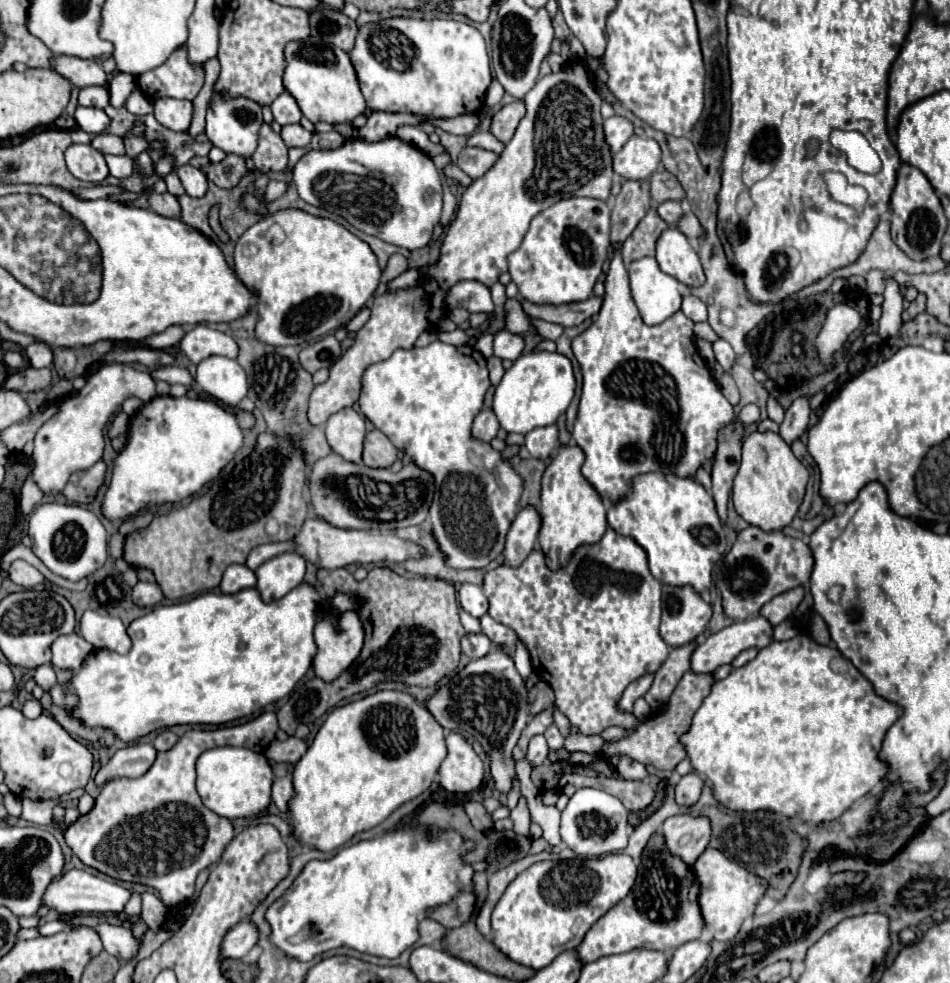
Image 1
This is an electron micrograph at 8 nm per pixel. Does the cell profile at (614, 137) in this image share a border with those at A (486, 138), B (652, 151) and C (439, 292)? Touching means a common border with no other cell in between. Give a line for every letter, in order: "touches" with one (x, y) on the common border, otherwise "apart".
A: apart
B: touches (624, 143)
C: touches (605, 139)

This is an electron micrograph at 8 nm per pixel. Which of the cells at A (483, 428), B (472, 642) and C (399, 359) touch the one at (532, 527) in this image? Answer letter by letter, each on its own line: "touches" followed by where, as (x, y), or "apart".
A: apart
B: apart
C: touches (509, 530)

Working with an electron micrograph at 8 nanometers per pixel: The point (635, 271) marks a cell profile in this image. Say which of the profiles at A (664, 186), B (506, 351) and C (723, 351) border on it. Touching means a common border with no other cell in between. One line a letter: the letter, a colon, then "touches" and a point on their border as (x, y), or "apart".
A: apart
B: apart
C: apart

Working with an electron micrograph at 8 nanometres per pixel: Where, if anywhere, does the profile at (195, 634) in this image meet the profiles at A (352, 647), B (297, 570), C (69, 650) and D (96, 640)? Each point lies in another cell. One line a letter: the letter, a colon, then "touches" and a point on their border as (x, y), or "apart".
A: touches (318, 623)
B: touches (277, 598)
C: touches (84, 661)
D: touches (116, 651)

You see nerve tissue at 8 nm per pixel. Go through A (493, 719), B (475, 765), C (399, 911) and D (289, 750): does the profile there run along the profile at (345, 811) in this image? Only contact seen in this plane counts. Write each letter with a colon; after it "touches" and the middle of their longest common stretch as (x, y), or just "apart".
A: touches (434, 717)
B: touches (444, 757)
C: touches (343, 846)
D: touches (300, 757)

